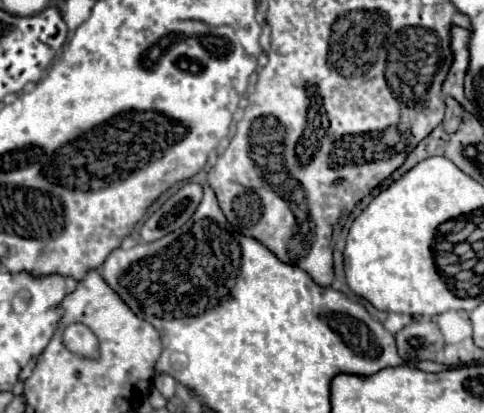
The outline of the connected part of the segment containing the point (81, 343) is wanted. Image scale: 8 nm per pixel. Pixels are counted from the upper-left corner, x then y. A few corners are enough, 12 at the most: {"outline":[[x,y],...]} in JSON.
{"outline":[[84,325],[64,331],[64,345],[84,357],[98,355],[98,341]]}

